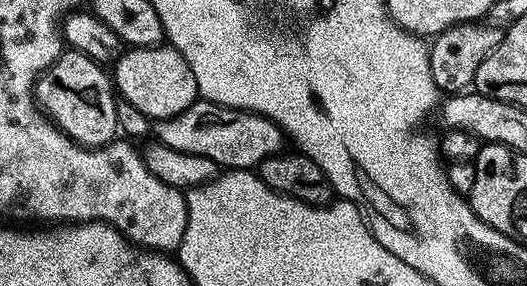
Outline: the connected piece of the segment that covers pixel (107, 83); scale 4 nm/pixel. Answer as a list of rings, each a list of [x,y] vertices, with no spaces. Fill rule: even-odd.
[[[64,50],[39,73],[35,81],[35,102],[52,124],[77,144],[101,148],[116,139],[121,112],[115,109],[117,92],[104,65],[78,50]]]

